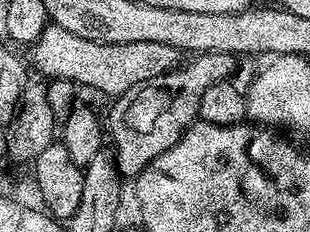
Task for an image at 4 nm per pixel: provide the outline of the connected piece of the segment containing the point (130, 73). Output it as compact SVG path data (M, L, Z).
M54 23L45 27L30 51L35 66L44 75L52 76L54 80L94 88L108 94L110 98L118 97L150 78L173 72L182 64L180 49L162 46L162 42L91 42L88 38L71 34Z

